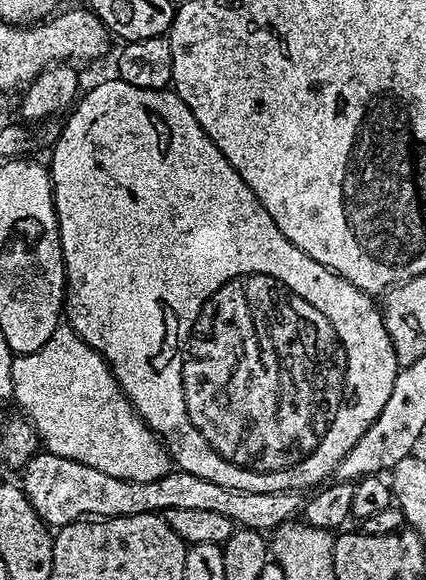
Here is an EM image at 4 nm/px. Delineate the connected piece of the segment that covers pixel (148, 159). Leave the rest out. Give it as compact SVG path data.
M113 79L114 81L102 81L95 89L90 89L81 94L80 100L69 110L68 116L65 118L64 124L61 126L61 133L58 140L52 146L50 161L48 160L48 168L50 170L50 182L54 188L54 210L58 216L58 230L60 231L60 243L62 244L62 258L66 264L66 296L64 298L64 317L70 328L75 329L79 337L84 339L84 343L88 343L110 365L110 370L114 373L114 377L118 380L122 390L137 409L138 413L148 423L153 423L152 428L155 433L165 434L166 425L162 421L187 421L192 428L198 432L198 437L202 440L202 445L170 445L168 452L172 458L173 464L179 470L191 472L192 475L200 476L201 479L211 480L212 483L222 484L226 488L239 489L246 492L268 492L271 495L277 493L286 493L289 489L310 489L321 486L326 480L325 477L333 478L335 469L344 459L352 447L355 447L357 440L364 435L372 426L374 420L380 415L384 409L384 405L388 403L389 395L392 393L393 383L396 382L400 366L396 359L396 351L392 339L386 330L386 324L382 318L382 310L376 304L375 298L358 289L352 283L348 283L348 279L344 279L339 273L334 273L328 267L324 267L320 263L316 263L316 259L312 259L308 255L304 255L304 251L300 251L300 247L296 247L285 237L280 231L280 227L276 227L274 217L268 215L268 211L260 203L260 199L256 199L256 195L248 187L248 183L244 183L244 179L232 167L232 163L228 163L228 159L224 159L224 155L216 147L216 143L212 143L212 139L208 139L208 135L200 127L200 123L196 123L196 119L192 115L192 111L188 111L188 107L178 94L166 89L145 89L144 87L132 87L132 83L121 79Z

